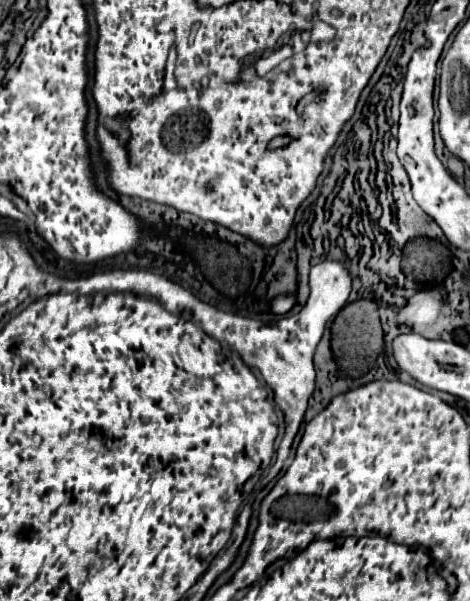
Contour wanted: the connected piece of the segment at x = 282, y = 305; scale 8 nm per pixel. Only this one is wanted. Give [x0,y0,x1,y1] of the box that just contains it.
[272,296,296,314]

